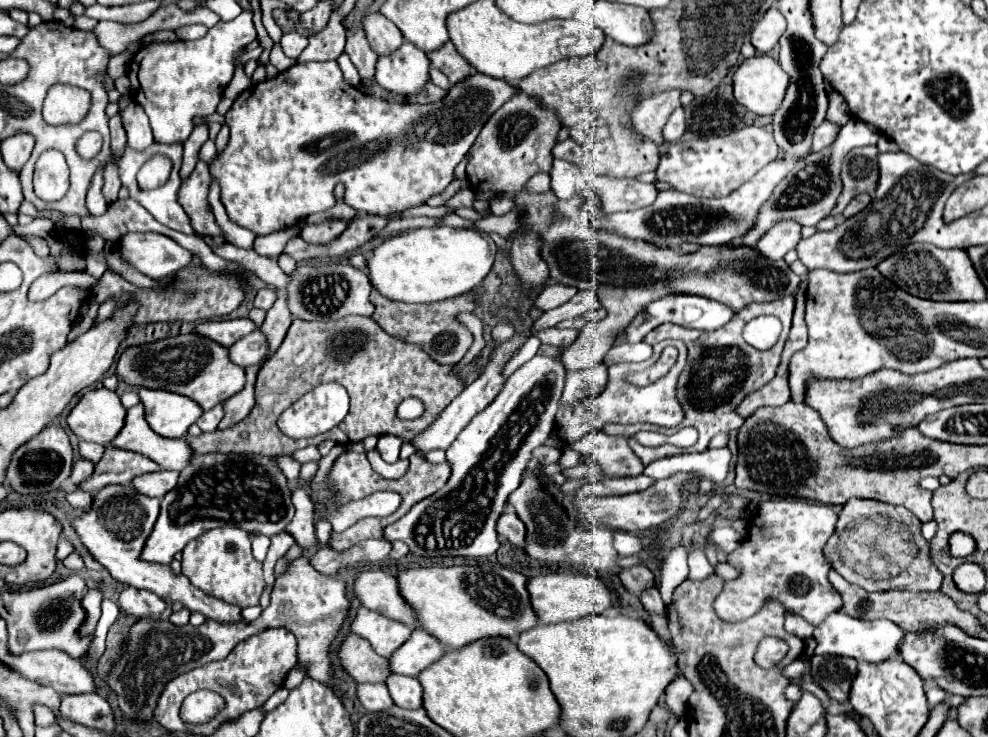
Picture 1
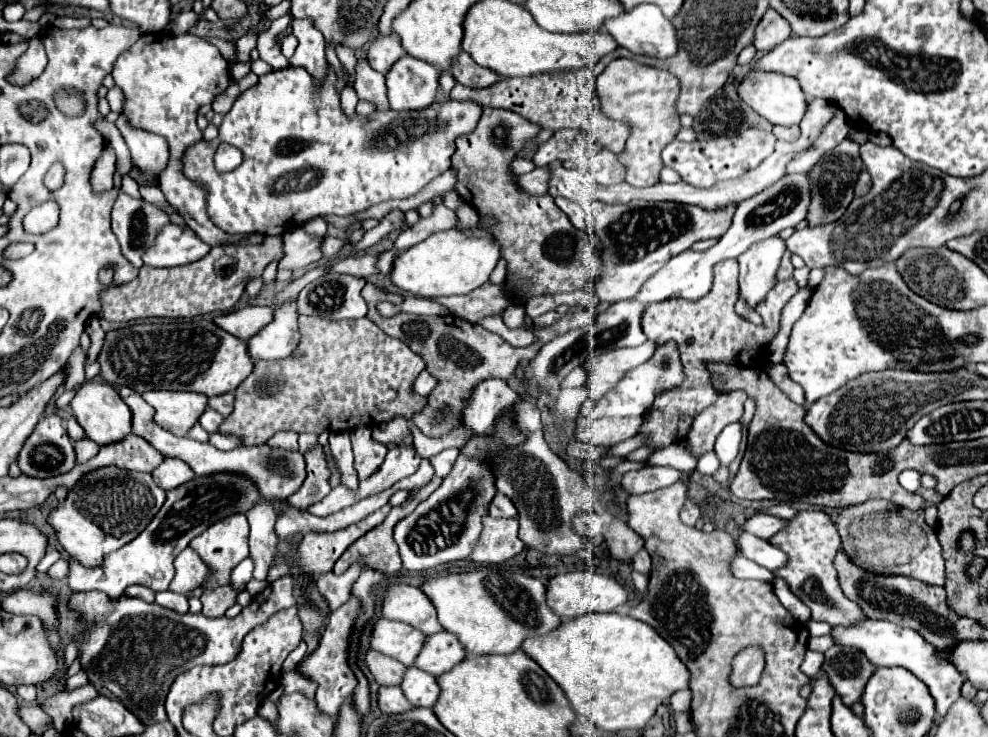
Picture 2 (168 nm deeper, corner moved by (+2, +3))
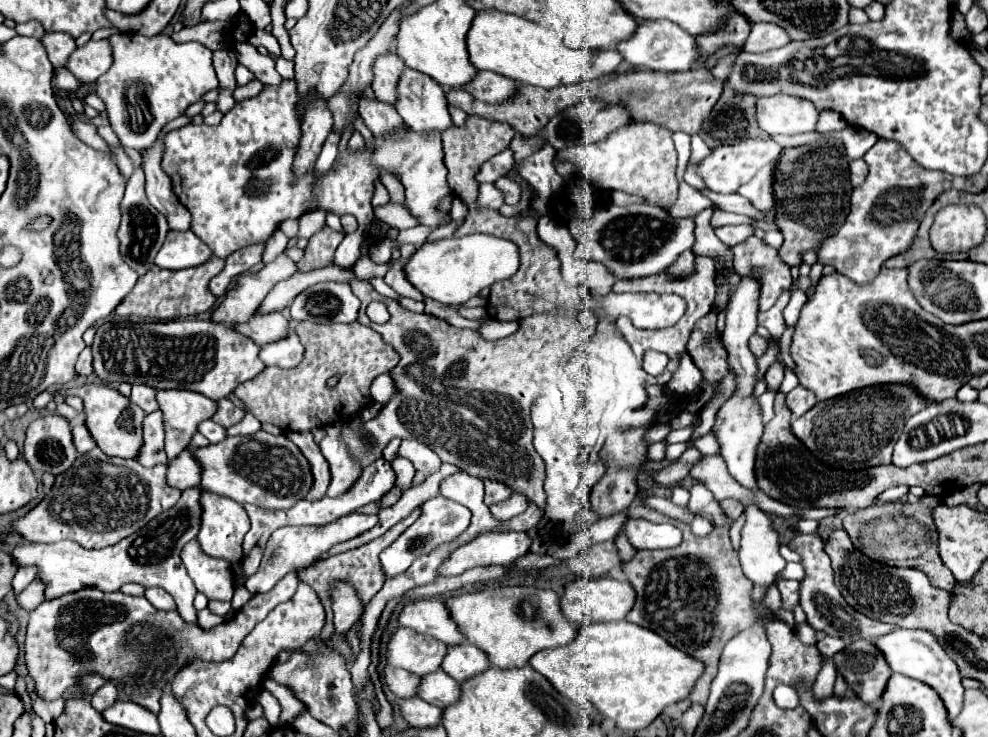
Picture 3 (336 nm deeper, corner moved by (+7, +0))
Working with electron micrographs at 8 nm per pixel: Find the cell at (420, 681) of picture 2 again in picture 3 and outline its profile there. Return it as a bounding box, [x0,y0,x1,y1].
[417,670,459,708]

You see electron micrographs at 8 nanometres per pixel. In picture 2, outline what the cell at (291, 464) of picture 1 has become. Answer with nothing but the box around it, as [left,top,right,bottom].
[268,431,298,449]

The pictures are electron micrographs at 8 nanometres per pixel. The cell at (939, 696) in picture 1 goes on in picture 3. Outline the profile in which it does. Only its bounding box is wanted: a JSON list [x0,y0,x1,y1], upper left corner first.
[875,628,963,720]

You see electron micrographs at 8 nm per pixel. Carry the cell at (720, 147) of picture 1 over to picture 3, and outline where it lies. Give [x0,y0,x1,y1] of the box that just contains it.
[697,138,781,194]

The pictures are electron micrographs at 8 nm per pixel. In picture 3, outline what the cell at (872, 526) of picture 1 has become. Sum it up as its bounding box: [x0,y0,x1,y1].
[843,496,955,590]

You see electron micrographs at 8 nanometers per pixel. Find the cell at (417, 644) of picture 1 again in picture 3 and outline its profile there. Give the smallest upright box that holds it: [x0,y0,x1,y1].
[441,644,489,680]

